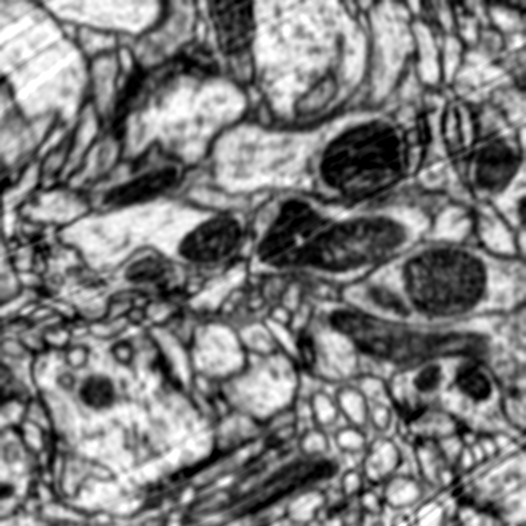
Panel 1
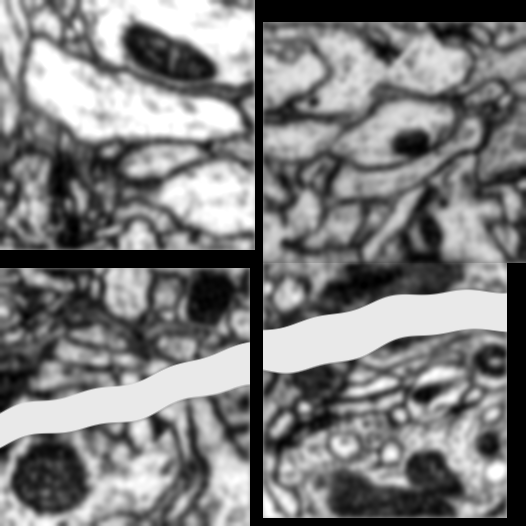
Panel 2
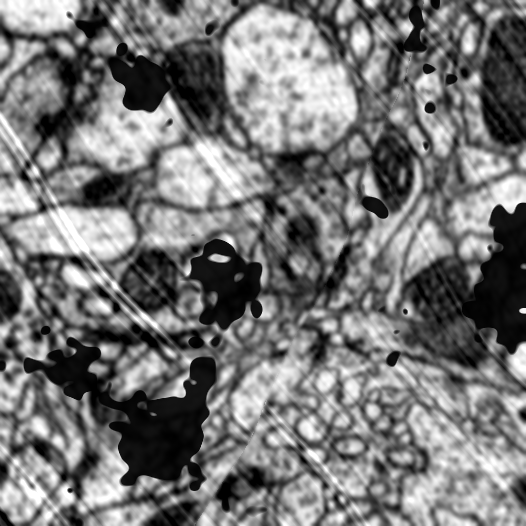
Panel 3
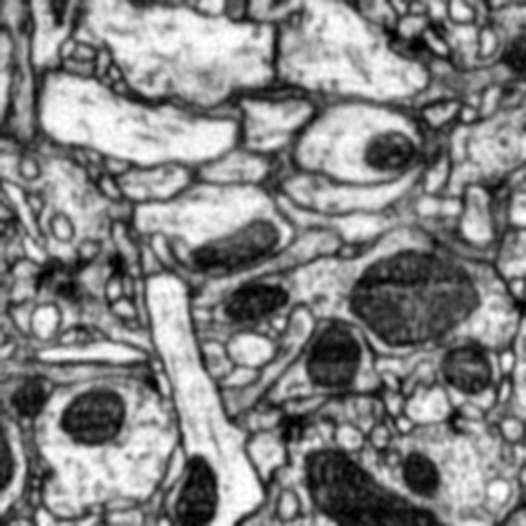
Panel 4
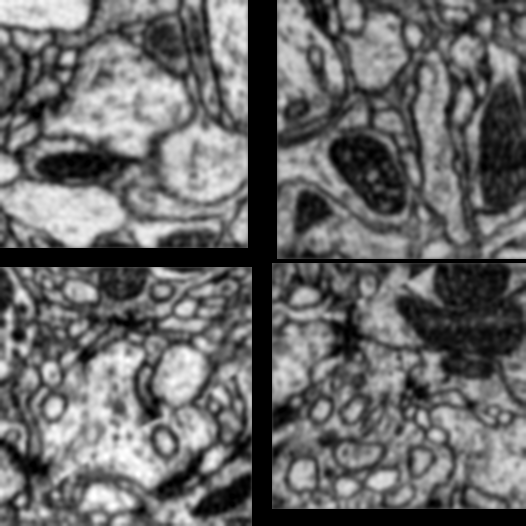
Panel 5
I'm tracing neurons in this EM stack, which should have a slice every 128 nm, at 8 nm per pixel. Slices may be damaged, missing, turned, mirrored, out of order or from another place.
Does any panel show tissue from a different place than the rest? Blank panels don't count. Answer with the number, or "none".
none

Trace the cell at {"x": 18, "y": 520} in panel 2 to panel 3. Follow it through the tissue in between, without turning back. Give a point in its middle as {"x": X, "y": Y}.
{"x": 112, "y": 471}

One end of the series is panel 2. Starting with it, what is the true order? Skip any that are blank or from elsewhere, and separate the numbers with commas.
2, 4, 1, 5, 3

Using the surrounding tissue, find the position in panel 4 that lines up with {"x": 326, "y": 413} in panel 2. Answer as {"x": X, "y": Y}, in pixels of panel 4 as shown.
{"x": 330, "y": 402}

